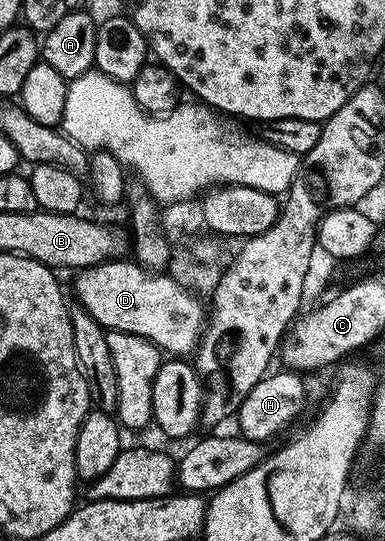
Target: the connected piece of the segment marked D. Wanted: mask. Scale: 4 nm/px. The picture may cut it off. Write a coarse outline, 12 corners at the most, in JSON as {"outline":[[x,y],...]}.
{"outline":[[130,258],[81,269],[102,328],[178,358],[197,349],[203,301]]}

